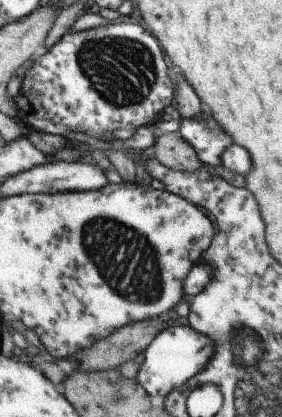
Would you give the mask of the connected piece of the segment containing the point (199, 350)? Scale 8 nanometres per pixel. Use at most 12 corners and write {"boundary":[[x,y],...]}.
{"boundary":[[174,325],[145,351],[150,395],[170,395],[203,372],[217,343]]}

